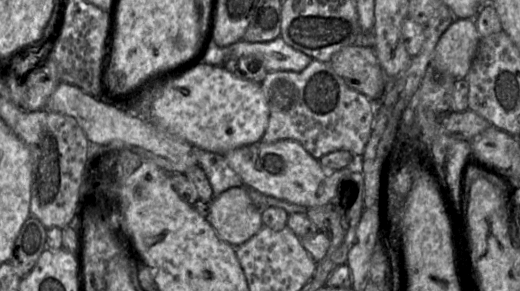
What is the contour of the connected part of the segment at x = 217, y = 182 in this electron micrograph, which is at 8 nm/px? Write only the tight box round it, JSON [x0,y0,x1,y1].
[195,147,243,198]

